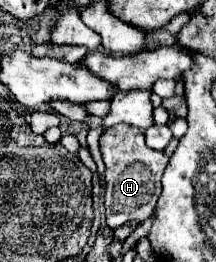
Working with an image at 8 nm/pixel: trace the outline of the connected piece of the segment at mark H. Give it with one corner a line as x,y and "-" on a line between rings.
118,123
100,135
100,153
106,165
106,223
116,229
126,221
144,221
152,215
162,193
162,173
170,161
164,151
150,149
138,127

